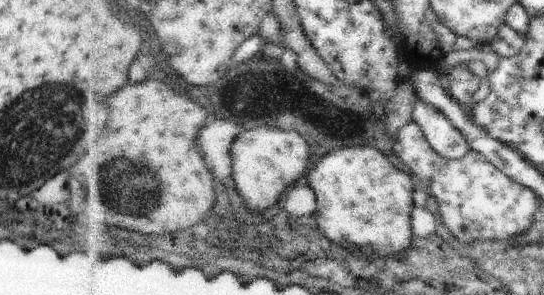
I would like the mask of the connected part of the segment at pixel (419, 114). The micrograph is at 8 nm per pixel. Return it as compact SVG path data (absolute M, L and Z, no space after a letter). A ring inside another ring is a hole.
M423 99L417 101L413 120L423 128L430 144L446 158L462 160L473 149L448 117Z

